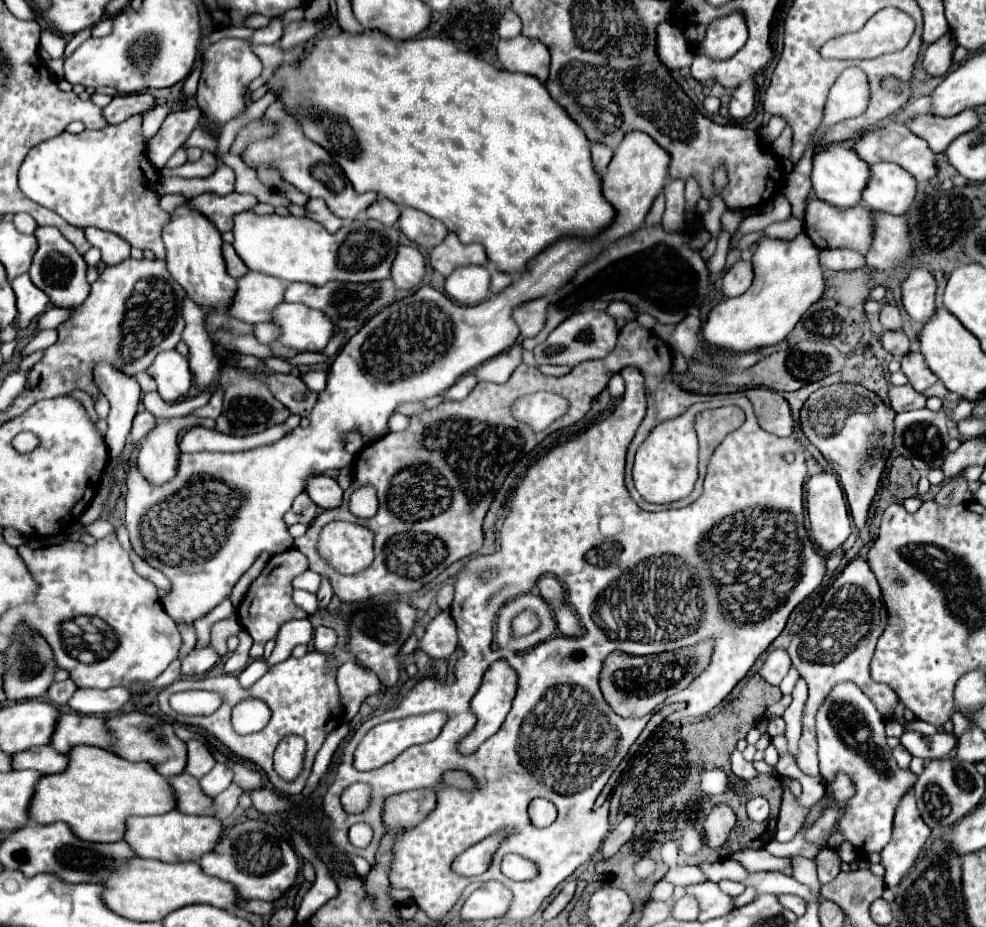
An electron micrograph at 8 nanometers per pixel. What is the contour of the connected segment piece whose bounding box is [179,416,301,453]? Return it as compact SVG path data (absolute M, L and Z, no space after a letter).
M289 416L287 422L283 422L279 426L273 426L267 432L259 432L259 434L251 434L251 436L225 436L225 434L219 434L219 432L203 428L203 426L195 426L191 430L187 430L187 434L183 436L179 446L181 446L181 453L257 448L257 446L277 442L279 438L283 438L285 434L289 434L291 430L297 428L299 420L301 420L299 416Z

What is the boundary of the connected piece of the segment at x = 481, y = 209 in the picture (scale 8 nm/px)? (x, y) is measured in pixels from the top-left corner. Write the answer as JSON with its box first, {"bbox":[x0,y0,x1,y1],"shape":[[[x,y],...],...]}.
{"bbox":[267,30,615,272],"shape":[[[341,30],[335,36],[323,36],[313,42],[311,48],[297,46],[295,50],[285,54],[281,66],[267,74],[269,90],[275,92],[277,100],[283,104],[283,110],[291,114],[299,126],[303,128],[305,136],[323,146],[335,162],[343,168],[349,182],[355,186],[355,192],[377,192],[387,196],[397,206],[419,208],[421,212],[441,220],[449,232],[455,232],[461,242],[481,242],[487,250],[489,262],[495,262],[495,268],[501,272],[523,272],[527,262],[535,258],[541,250],[551,246],[561,236],[581,236],[589,238],[605,230],[607,224],[613,222],[615,210],[601,194],[601,180],[597,178],[591,162],[591,142],[585,138],[583,130],[571,120],[571,116],[559,108],[557,102],[549,96],[547,88],[529,74],[515,74],[507,70],[497,70],[493,64],[487,64],[473,54],[463,54],[453,42],[441,38],[423,38],[423,40],[395,40],[385,36],[381,30],[365,30],[361,34],[351,34]]]}

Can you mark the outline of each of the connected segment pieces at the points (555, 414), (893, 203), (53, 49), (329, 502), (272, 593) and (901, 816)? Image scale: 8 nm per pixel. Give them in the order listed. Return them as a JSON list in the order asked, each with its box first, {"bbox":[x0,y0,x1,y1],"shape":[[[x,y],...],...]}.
[{"bbox":[511,392,567,432],"shape":[[[535,392],[515,400],[511,410],[515,418],[533,426],[535,432],[541,432],[567,412],[567,400],[551,392]]]},{"bbox":[863,162,917,214],"shape":[[[879,162],[871,166],[871,180],[863,192],[863,202],[871,210],[903,214],[915,200],[917,180],[899,164]]]},{"bbox":[41,28,67,58],"shape":[[[45,28],[41,32],[41,48],[51,56],[51,58],[61,58],[63,52],[65,52],[65,46],[67,46],[67,38]]]},{"bbox":[305,474,343,510],"shape":[[[325,474],[321,476],[311,476],[307,482],[307,490],[305,490],[313,502],[317,502],[319,508],[323,510],[331,510],[331,508],[339,508],[341,500],[343,500],[343,490],[341,486],[333,480],[327,478]]]},{"bbox":[237,548,307,658],"shape":[[[291,548],[287,552],[281,552],[281,554],[275,554],[267,566],[263,568],[263,574],[259,574],[259,578],[249,586],[249,592],[245,594],[243,602],[239,604],[237,608],[237,618],[241,620],[241,626],[251,634],[253,638],[253,648],[251,648],[251,658],[261,658],[263,656],[263,646],[265,642],[273,640],[281,628],[281,624],[285,624],[287,620],[293,620],[293,618],[307,618],[307,614],[303,610],[299,610],[295,604],[293,604],[293,578],[303,574],[307,570],[307,558]]]},{"bbox":[881,788,931,888],"shape":[[[913,788],[901,798],[895,820],[893,820],[893,838],[891,842],[881,850],[881,864],[885,866],[885,884],[891,888],[895,886],[901,876],[913,866],[921,846],[929,838],[931,830],[923,822],[917,804]]]}]

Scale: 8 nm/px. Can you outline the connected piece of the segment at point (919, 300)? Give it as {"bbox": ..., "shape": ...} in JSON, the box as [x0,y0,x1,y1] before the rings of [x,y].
{"bbox":[903,268,935,326],"shape":[[[913,268],[903,282],[903,306],[913,322],[923,326],[935,314],[935,278],[925,268]]]}

